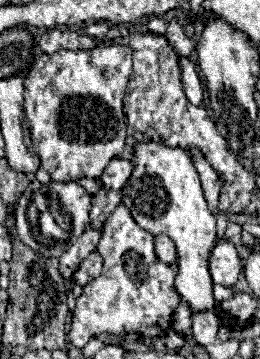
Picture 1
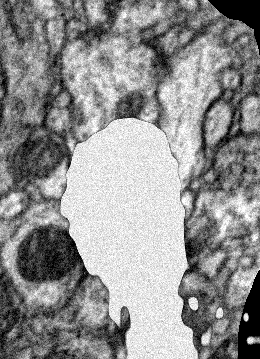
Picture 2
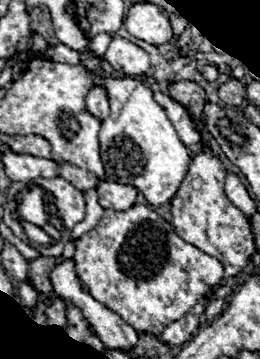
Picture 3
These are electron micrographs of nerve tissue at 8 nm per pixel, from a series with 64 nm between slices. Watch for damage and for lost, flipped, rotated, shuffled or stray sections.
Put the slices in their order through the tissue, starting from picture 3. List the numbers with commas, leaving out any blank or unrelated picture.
3, 1, 2

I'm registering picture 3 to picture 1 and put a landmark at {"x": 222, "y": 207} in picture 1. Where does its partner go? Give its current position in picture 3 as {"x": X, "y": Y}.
{"x": 167, "y": 92}

